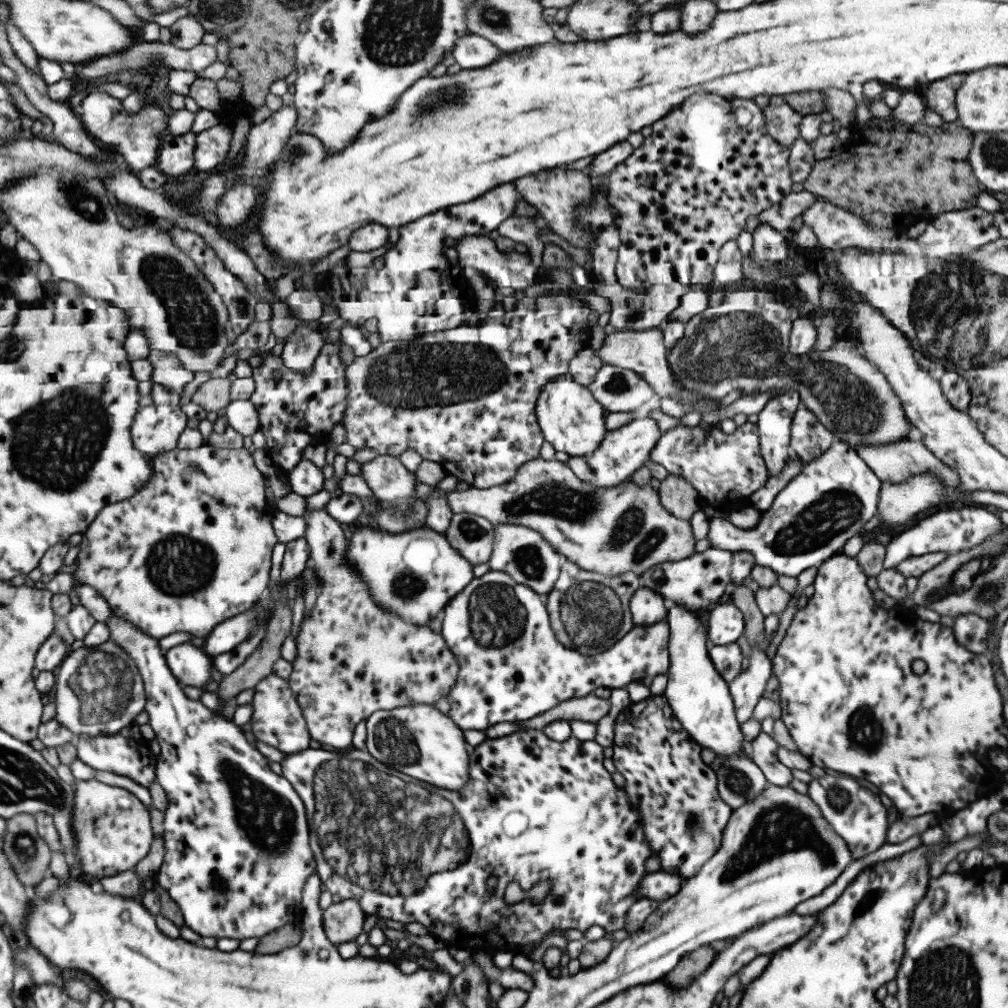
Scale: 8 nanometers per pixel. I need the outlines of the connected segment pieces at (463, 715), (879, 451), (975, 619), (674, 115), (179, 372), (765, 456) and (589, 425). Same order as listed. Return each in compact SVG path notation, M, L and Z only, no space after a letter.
M487 570L472 581L443 607L441 636L449 652L456 658L458 673L445 695L449 703L446 715L461 730L483 730L497 722L520 722L533 718L560 702L592 693L595 688L608 689L627 686L628 682L645 676L663 674L669 666L667 641L668 622L663 620L650 625L633 625L613 646L599 654L583 656L557 642L550 627L543 597L528 586L515 582L500 570Z
M907 438L892 442L891 444L877 444L875 446L854 446L852 448L859 456L867 468L881 480L887 480L890 483L900 483L908 476L916 475L923 472L931 472L937 475L946 488L955 488L959 484L958 474L943 465L937 458L931 455L931 452L925 448L920 441L911 441Z
M959 613L952 620L952 631L957 644L969 652L985 654L989 638L986 620L971 613Z
M693 94L682 100L682 103L663 118L654 122L651 126L651 134L642 140L639 147L632 150L632 153L617 164L606 178L606 199L609 203L614 225L617 226L621 244L617 249L617 262L614 266L615 280L619 286L631 290L648 288L653 284L669 286L675 279L680 285L707 285L712 283L714 264L718 259L719 248L724 242L733 240L737 234L744 230L747 216L757 216L763 210L767 210L773 203L782 203L786 196L791 193L791 179L787 167L787 156L789 149L783 147L767 134L762 110L753 103L752 99L744 98L721 98L716 94Z
M148 350L148 356L145 360L153 367L151 381L161 384L167 392L173 392L173 394L181 395L184 386L191 382L194 376L185 368L181 368L179 362L157 352L157 350Z
M792 389L771 398L756 414L758 449L769 475L780 473L788 459L790 422L793 413L800 407L798 394Z
M567 373L558 375L552 381L541 388L534 408L534 417L545 442L568 457L583 458L593 454L608 431L603 425L604 408L592 398L586 387L576 384Z

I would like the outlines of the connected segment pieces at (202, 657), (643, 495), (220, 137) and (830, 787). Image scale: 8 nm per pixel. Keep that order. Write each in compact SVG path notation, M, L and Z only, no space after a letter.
M187 640L169 648L164 654L164 659L167 668L181 685L201 689L207 680L211 680L211 659L201 648L195 648Z
M540 457L525 462L505 485L486 489L469 487L463 491L446 492L446 501L453 513L476 514L493 524L519 524L536 530L563 559L587 570L605 576L631 572L640 576L660 562L676 561L691 556L695 539L688 521L675 518L660 505L658 492L649 484L636 486L631 480L611 488L592 485L579 480L567 464Z
M217 124L195 135L193 171L215 169L225 160L232 139L232 127Z
M823 775L818 779L812 778L808 784L806 795L817 806L822 818L831 825L831 829L849 847L852 860L869 855L886 843L887 830L886 810L879 798L871 794L867 788L859 786L849 778Z

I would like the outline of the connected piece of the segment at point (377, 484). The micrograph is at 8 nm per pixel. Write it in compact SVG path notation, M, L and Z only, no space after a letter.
M376 456L373 460L362 465L364 483L371 489L372 495L382 503L395 502L397 499L403 500L407 497L414 497L416 485L415 474L408 472L399 462L399 457Z

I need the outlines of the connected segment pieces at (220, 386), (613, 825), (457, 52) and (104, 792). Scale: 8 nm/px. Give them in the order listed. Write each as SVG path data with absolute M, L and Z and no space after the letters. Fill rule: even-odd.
M213 377L199 384L190 402L199 405L206 412L215 412L226 408L230 402L229 388L230 381L227 377Z
M524 729L502 737L488 739L469 749L468 781L459 790L437 789L427 786L425 782L417 782L410 776L403 776L382 762L375 760L368 752L358 749L331 750L328 748L297 751L295 754L285 754L279 762L282 777L289 781L293 790L300 796L306 818L310 824L309 847L315 861L315 874L327 892L337 894L341 899L354 898L361 910L368 915L376 915L384 919L402 922L419 922L428 934L441 940L445 946L463 948L469 953L493 956L497 952L507 952L511 955L527 956L535 952L539 940L554 929L565 930L575 928L583 932L589 926L597 925L608 933L623 929L626 924L627 909L640 898L639 883L645 877L645 859L651 855L649 844L643 838L639 814L629 806L627 793L611 781L611 774L603 767L603 747L597 742L580 741L569 737L564 741L549 740L541 729ZM487 878L495 878L495 887L487 887ZM541 880L551 882L551 892L541 902L529 902L526 899L509 904L503 899L503 890L510 882L517 882L521 890L529 890ZM522 946L530 946L528 952L522 951Z
M469 34L457 38L450 53L461 69L471 70L489 65L501 51L482 36Z
M76 779L73 788L69 825L77 851L68 857L72 871L95 886L99 878L109 878L132 870L147 855L153 842L148 807L128 790L95 779Z

